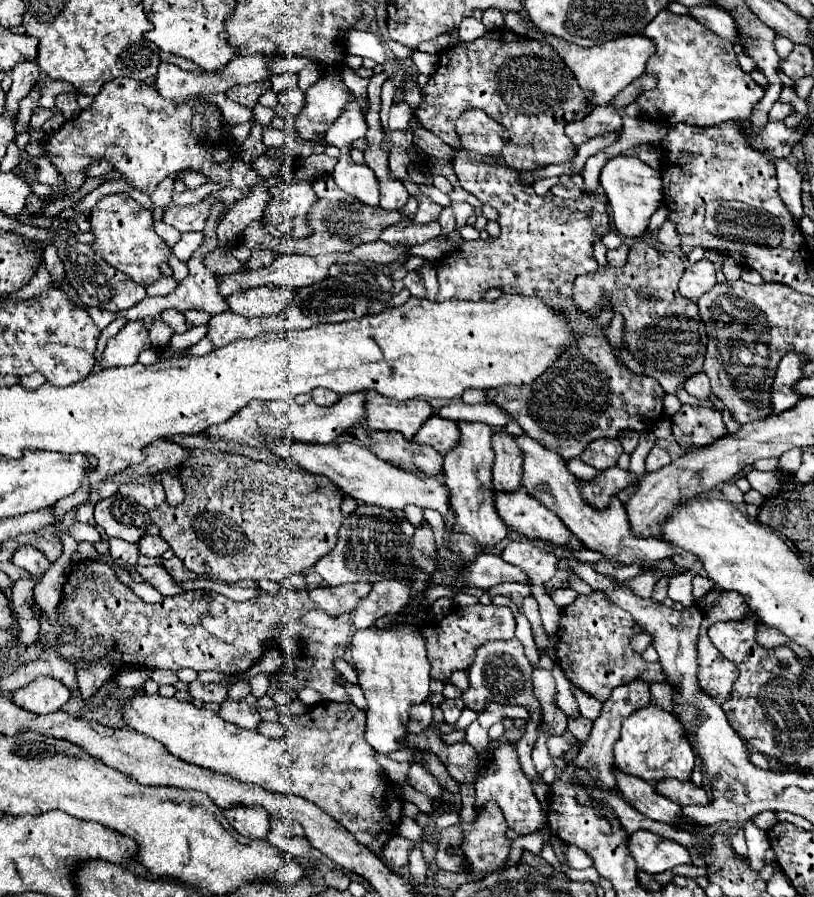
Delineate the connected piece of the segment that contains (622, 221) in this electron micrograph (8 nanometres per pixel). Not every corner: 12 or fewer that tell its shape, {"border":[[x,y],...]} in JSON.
{"border":[[616,156],[600,184],[616,232],[644,236],[664,204],[660,172]]}

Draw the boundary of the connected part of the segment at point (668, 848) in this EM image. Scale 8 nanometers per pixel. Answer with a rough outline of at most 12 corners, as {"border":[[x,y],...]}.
{"border":[[648,830],[628,836],[638,870],[692,864],[684,846]]}

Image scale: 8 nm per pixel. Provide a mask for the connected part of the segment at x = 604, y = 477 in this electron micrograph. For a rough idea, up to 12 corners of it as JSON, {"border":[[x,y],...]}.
{"border":[[612,466],[580,482],[580,494],[596,510],[640,478]]}

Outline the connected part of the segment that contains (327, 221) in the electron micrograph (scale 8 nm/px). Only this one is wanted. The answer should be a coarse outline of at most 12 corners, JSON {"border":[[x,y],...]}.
{"border":[[330,176],[312,180],[312,236],[268,236],[256,220],[248,250],[320,256],[376,242],[400,212],[368,208]]}

